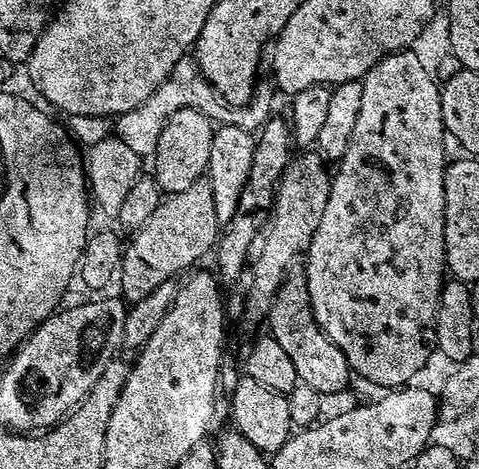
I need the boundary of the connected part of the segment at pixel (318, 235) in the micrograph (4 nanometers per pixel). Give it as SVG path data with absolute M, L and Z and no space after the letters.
M402 53L396 59L390 59L388 63L376 68L368 76L365 84L365 92L363 93L363 105L359 109L359 113L355 117L355 125L351 125L349 134L344 136L343 143L345 148L339 151L339 166L337 169L337 180L331 189L331 193L327 197L327 201L323 205L323 213L321 219L315 225L315 233L311 233L311 237L307 241L307 253L305 260L301 265L301 279L303 277L303 290L305 293L305 304L307 305L307 313L311 317L312 324L321 335L321 340L329 346L329 348L337 354L337 360L345 366L345 370L349 373L349 378L354 384L362 383L365 387L381 387L380 389L396 389L398 387L412 387L418 382L420 375L425 375L433 367L433 362L438 362L441 353L441 311L445 307L445 296L448 294L450 287L454 286L453 278L453 194L451 193L451 162L449 163L449 131L451 132L451 107L441 96L442 88L436 79L433 78L433 72L427 66L426 60L416 59L410 53Z

